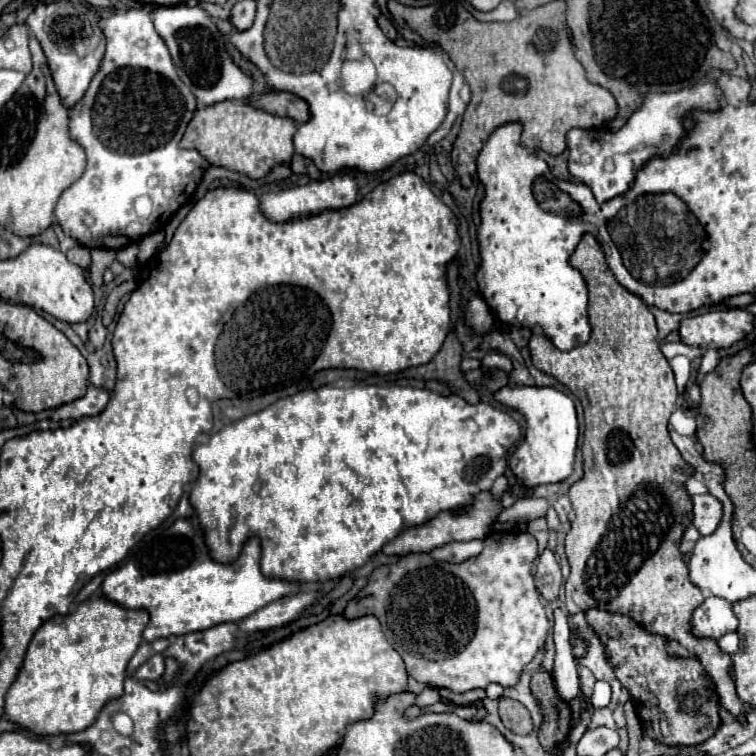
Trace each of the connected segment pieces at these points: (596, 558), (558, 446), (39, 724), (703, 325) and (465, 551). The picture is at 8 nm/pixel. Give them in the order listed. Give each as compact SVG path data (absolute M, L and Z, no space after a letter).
M591 233L581 237L577 249L571 255L571 265L587 283L591 339L581 347L573 347L571 351L559 351L545 335L533 335L529 339L533 365L567 385L581 401L585 411L585 439L581 447L583 477L569 489L575 521L571 523L571 531L565 539L565 551L571 565L571 575L565 583L565 609L569 615L574 615L577 611L587 611L589 607L597 605L597 609L631 617L653 635L679 641L691 655L699 659L707 675L711 675L711 683L715 683L715 691L719 691L719 707L729 711L745 727L747 711L743 701L737 697L733 679L729 675L731 655L721 653L717 641L697 639L689 633L691 613L703 603L701 591L689 581L689 569L683 563L683 555L679 551L683 531L693 519L693 505L683 487L683 483L693 475L693 469L683 461L667 431L667 421L677 409L677 387L669 361L659 349L655 317L637 295L631 295L631 291L617 283L605 263L605 255L597 239Z
M505 385L495 393L495 401L515 411L521 411L525 417L525 437L519 447L509 457L509 467L519 481L527 487L537 487L543 483L557 483L571 475L575 451L577 451L577 415L575 403L563 391L555 387L537 387L537 385Z
M103 597L81 603L73 613L45 621L35 631L17 679L5 693L3 717L35 735L87 729L107 701L123 695L125 669L143 639L147 621L145 609L125 609Z
M747 309L709 311L687 317L679 325L679 337L691 347L729 349L753 331L755 315Z
M475 539L475 541L465 541L465 543L453 541L443 547L435 547L429 555L433 559L443 559L447 563L463 563L463 561L479 555L481 551L483 551L483 541Z

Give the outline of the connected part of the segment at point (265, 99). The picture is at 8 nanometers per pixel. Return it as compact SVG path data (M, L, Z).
M279 91L279 93L265 93L265 95L257 95L251 99L251 105L261 107L273 115L281 115L281 117L291 117L297 123L307 123L309 115L309 105L305 99L287 93L287 91Z

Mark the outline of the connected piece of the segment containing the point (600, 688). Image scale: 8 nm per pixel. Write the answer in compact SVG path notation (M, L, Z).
M595 681L595 689L593 689L593 697L591 697L593 707L595 707L595 709L607 707L609 701L611 701L611 687L609 687L609 683Z

